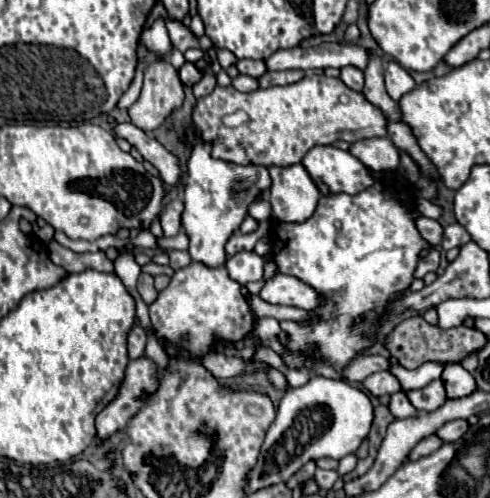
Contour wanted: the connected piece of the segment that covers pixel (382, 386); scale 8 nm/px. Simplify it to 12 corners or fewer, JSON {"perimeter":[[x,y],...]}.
{"perimeter":[[375,372],[361,384],[375,398],[401,390],[393,374]]}

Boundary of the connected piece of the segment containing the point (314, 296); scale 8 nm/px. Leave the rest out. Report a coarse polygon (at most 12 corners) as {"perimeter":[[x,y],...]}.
{"perimeter":[[287,274],[259,292],[269,304],[305,310],[323,306],[323,294]]}

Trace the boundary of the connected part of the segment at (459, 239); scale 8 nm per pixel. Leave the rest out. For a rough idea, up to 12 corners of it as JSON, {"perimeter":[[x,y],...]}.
{"perimeter":[[451,224],[443,234],[443,250],[467,243],[467,231]]}

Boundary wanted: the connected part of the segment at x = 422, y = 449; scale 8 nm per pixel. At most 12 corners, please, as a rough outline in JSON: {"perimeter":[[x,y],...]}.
{"perimeter":[[435,434],[415,446],[415,458],[435,452],[443,442]]}

